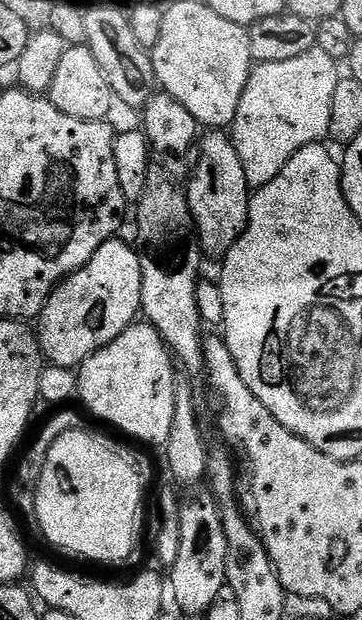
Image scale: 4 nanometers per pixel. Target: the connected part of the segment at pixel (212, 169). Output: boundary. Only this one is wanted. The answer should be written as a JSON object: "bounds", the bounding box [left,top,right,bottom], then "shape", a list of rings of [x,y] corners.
{"bounds":[188,129,251,260],"shape":[[[209,129],[200,136],[199,158],[192,168],[188,183],[189,208],[193,223],[197,226],[197,242],[201,244],[202,256],[206,260],[224,260],[249,223],[251,198],[247,173],[243,173],[243,161],[239,161],[232,138],[224,130]]]}

